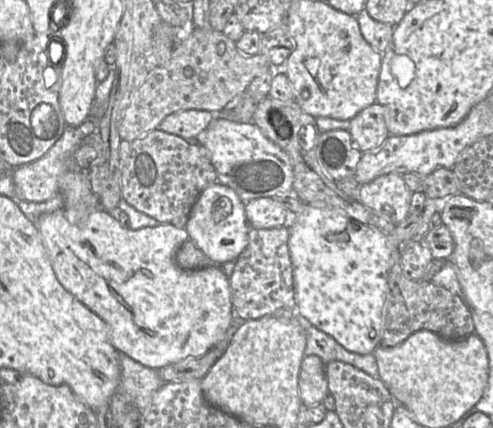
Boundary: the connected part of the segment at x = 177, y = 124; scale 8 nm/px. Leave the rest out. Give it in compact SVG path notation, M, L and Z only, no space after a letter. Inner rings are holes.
M184 110L165 117L157 127L158 130L190 139L201 136L216 115L206 110Z

